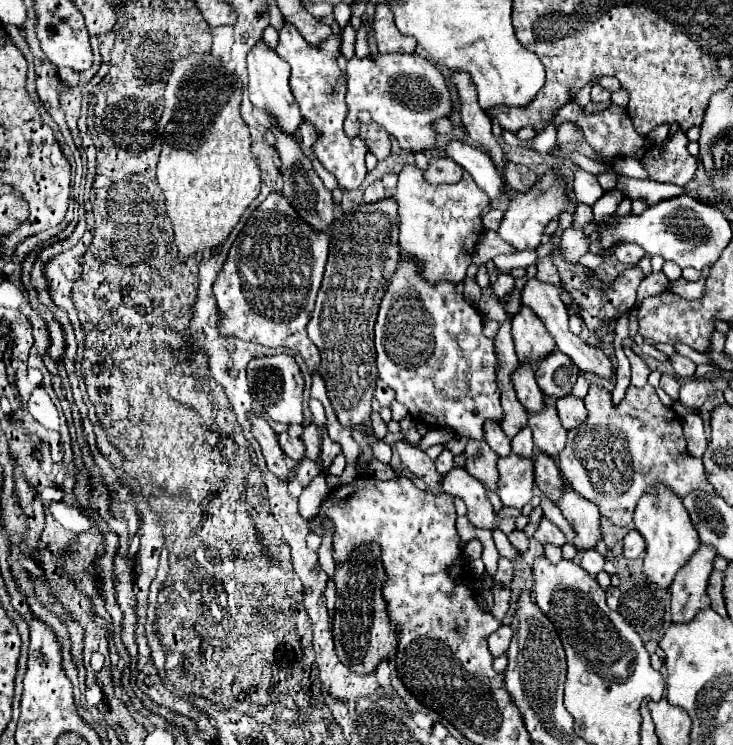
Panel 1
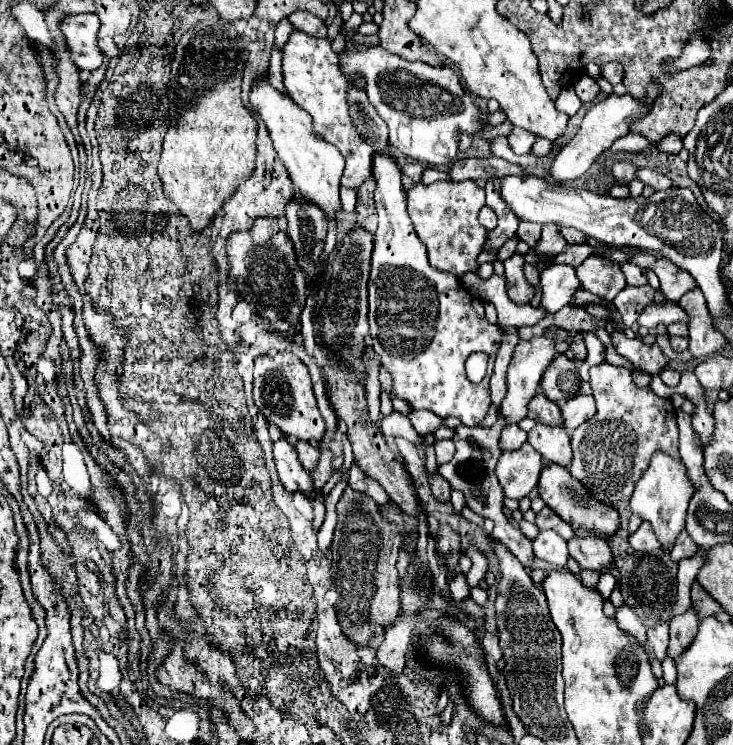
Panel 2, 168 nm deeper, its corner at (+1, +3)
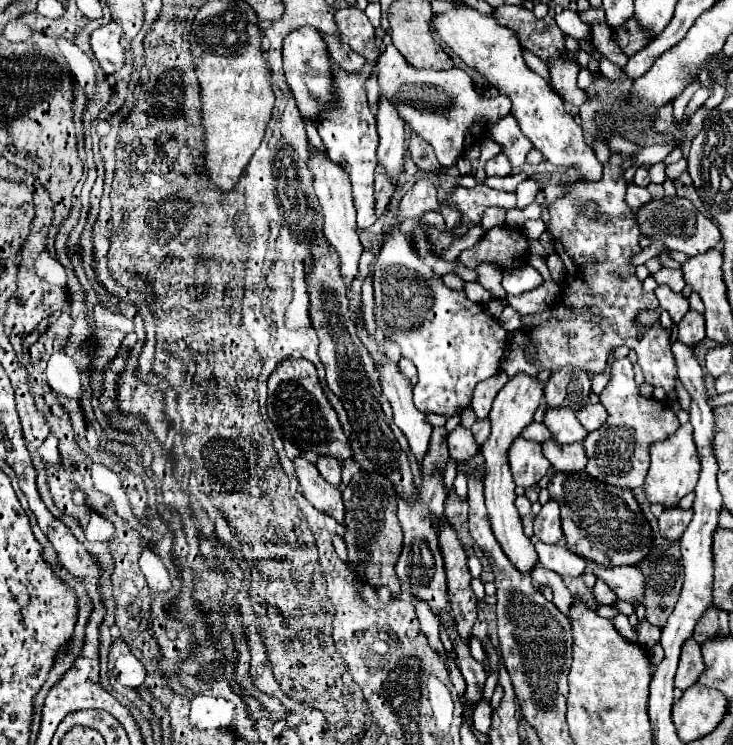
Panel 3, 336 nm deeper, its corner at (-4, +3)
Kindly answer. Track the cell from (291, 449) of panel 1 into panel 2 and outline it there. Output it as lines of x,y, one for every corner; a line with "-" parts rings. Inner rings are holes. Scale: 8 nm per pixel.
297,441
295,449
297,449
297,455
299,455
301,465
303,465
307,471
311,471
311,469
315,467
317,459
319,459
319,449
313,447
313,445
309,445
309,443
303,443
303,441

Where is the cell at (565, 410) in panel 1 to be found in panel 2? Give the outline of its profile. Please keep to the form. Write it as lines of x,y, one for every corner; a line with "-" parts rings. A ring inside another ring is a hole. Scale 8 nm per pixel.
575,395
571,397
571,401
561,405
561,413
565,429
573,431
595,415
595,399
591,395

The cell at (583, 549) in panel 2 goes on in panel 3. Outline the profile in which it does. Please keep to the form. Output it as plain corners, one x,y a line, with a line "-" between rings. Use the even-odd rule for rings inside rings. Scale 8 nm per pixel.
590,563
596,577
602,579
622,601
644,605
644,573
638,567
614,567
606,569
602,565

